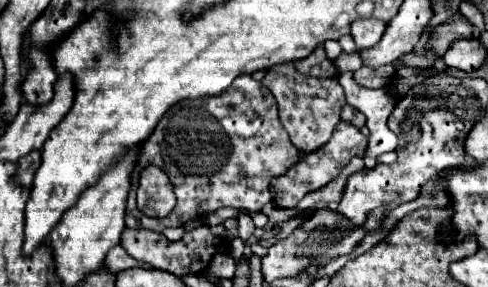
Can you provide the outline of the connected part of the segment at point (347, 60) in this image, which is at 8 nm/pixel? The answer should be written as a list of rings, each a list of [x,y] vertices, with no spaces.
[[[340,53],[334,65],[336,67],[362,67],[362,59],[358,57],[358,53]]]

